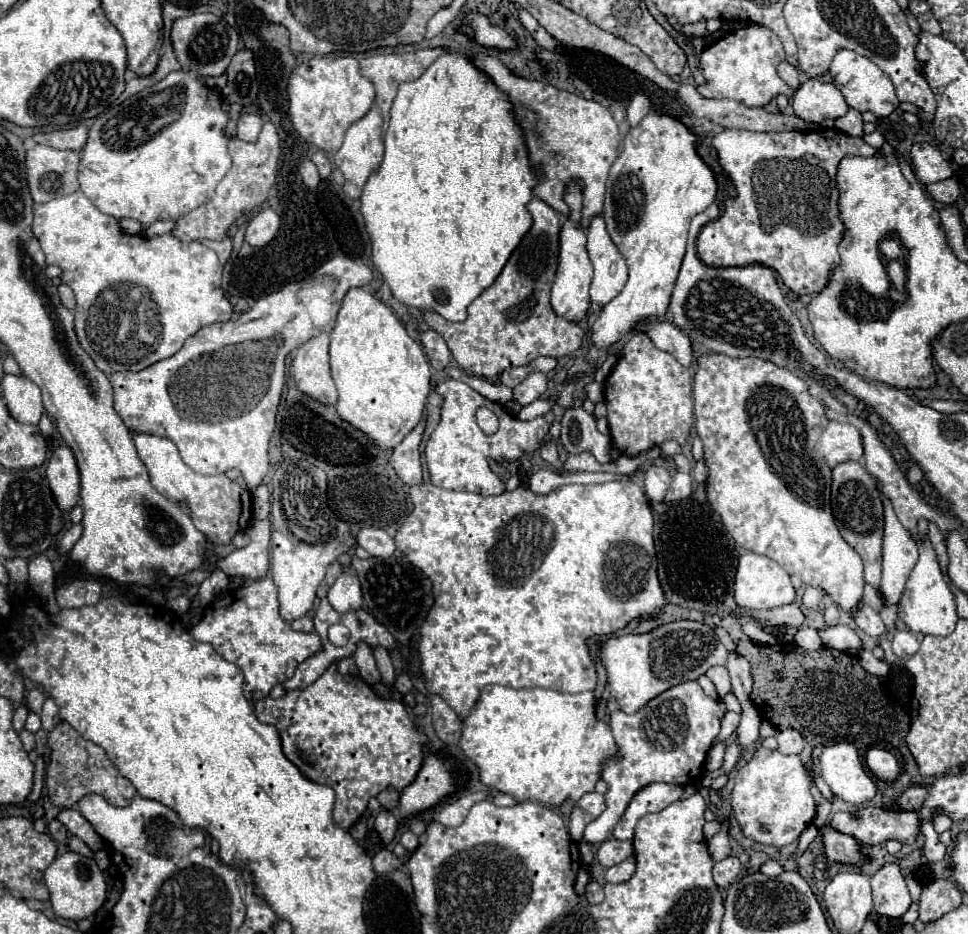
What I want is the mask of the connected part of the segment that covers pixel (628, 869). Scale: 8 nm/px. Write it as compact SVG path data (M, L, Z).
M629 856L629 858L623 860L621 864L615 864L615 866L607 868L607 872L605 872L605 880L607 880L607 882L621 884L621 882L627 882L633 874L635 874L635 858Z

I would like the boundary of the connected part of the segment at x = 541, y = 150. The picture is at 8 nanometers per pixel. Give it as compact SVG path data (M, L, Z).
M475 54L473 62L481 68L499 90L507 92L509 100L515 106L515 118L525 130L525 140L529 146L529 158L533 166L543 164L545 178L533 190L537 198L547 202L559 214L567 216L569 208L563 202L563 188L569 180L581 178L585 184L583 190L583 228L589 220L603 212L605 200L605 182L609 168L619 152L619 130L617 120L611 112L595 100L585 100L575 94L557 90L549 84L537 80L523 80L513 76L497 58L487 54Z

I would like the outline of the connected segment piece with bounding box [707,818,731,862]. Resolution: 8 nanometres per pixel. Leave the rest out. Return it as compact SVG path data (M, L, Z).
M725 818L721 822L721 830L707 842L709 846L709 854L715 862L727 858L731 854L731 848L729 848L729 818Z

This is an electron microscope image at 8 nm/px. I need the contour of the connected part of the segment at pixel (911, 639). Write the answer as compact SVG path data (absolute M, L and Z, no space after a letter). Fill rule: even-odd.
M909 630L907 632L895 632L895 636L893 636L893 652L897 656L911 656L911 654L917 652L917 648L919 648L919 642L917 642L913 632L909 632Z

